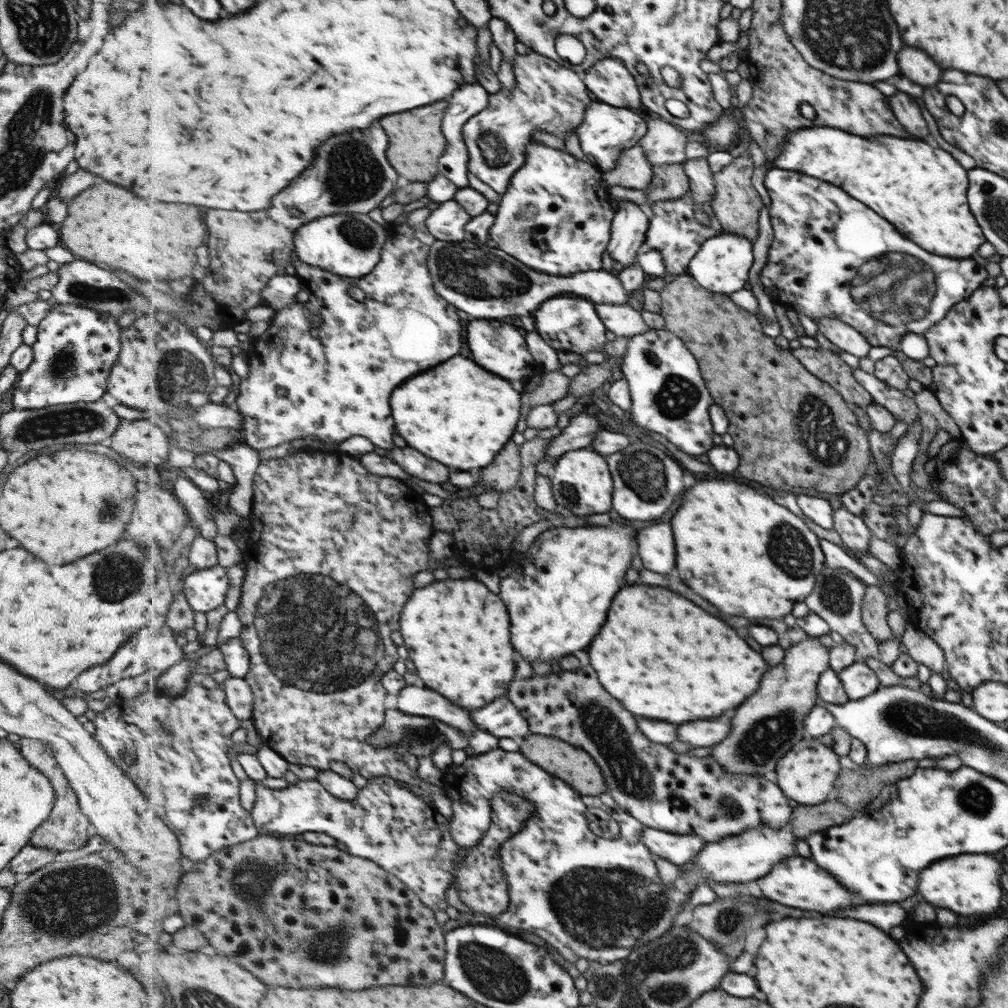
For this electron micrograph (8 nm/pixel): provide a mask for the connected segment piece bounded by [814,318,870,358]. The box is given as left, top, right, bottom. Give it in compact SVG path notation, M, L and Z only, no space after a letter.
M832 318L815 319L814 322L817 331L842 351L849 352L857 358L866 356L870 343L861 333L851 328L851 325Z

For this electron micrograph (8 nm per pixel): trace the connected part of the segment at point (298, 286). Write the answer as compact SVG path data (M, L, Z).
M284 274L273 276L269 280L269 286L261 292L261 301L276 312L296 302L297 294L302 291L302 284L299 277Z

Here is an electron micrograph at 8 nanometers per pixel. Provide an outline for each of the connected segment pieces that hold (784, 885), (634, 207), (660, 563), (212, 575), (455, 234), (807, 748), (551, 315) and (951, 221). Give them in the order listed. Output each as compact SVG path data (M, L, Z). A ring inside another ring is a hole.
M793 856L773 867L773 872L756 881L757 886L761 886L761 892L769 896L775 902L781 902L783 906L791 908L801 908L809 912L819 912L819 914L831 914L835 910L845 910L853 906L853 894L847 892L839 880L834 879L829 872L817 868L818 865L808 858Z
M623 200L623 202L618 202L618 206L619 212L612 224L612 239L607 252L613 260L621 263L624 269L637 261L640 252L646 249L647 231L651 224L651 218L642 210L641 206L633 202Z
M655 524L643 530L639 536L639 554L645 562L645 568L669 574L675 570L675 540L671 524Z
M223 566L207 570L188 570L180 573L179 586L189 605L197 612L207 614L225 604L229 592L229 574Z
M453 199L440 203L426 223L438 240L461 242L466 240L466 226L471 219L471 213Z
M806 738L798 742L779 762L776 770L777 784L786 796L801 805L819 804L825 801L827 794L833 788L833 780L838 778L839 764L837 756L823 746L818 738Z
M559 295L542 304L533 314L535 331L553 348L581 356L591 350L603 351L607 344L606 324L594 302L577 295Z
M814 126L798 129L788 135L773 164L783 170L802 172L816 179L828 181L845 192L851 192L855 200L859 200L867 208L875 208L875 212L879 212L879 216L883 216L885 220L891 220L891 224L895 224L895 228L899 228L903 236L911 236L915 244L923 244L927 252L935 252L937 256L969 258L977 250L977 246L986 241L985 236L981 236L981 230L975 224L971 212L967 210L965 170L947 152L939 148L931 148L925 142L903 140L893 136L861 138L861 136L845 134L835 128Z

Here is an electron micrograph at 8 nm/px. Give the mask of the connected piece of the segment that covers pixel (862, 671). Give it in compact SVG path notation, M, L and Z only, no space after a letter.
M860 661L851 663L839 673L835 673L835 676L842 681L849 701L863 699L873 694L879 686L875 674Z

